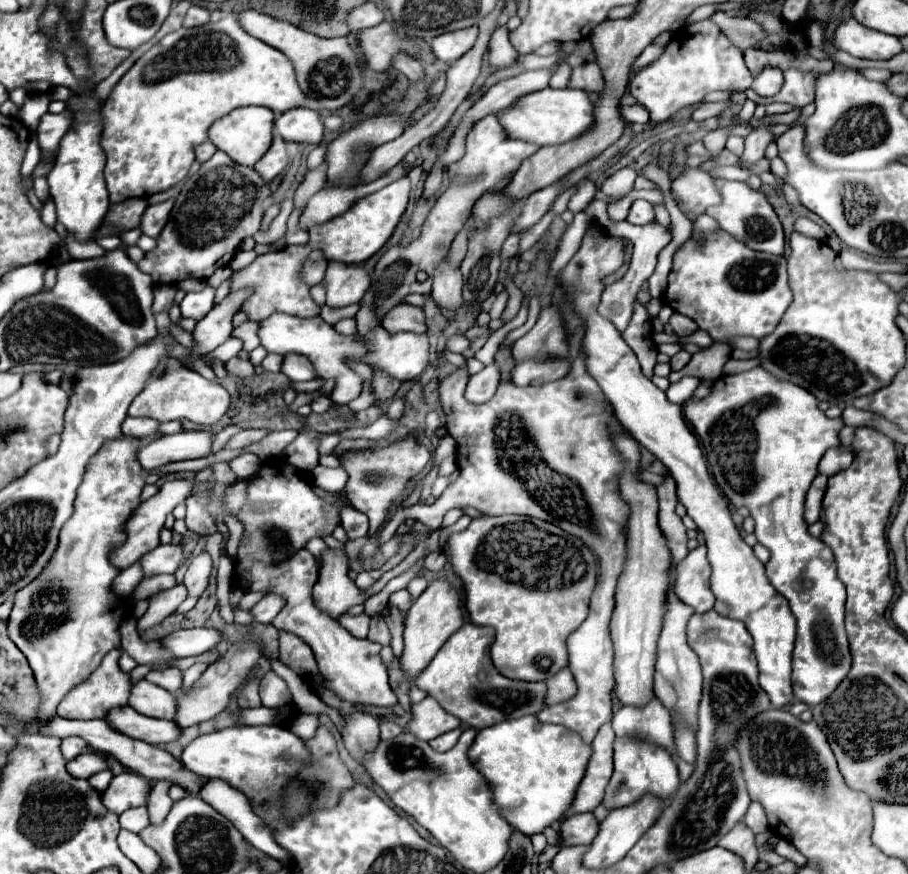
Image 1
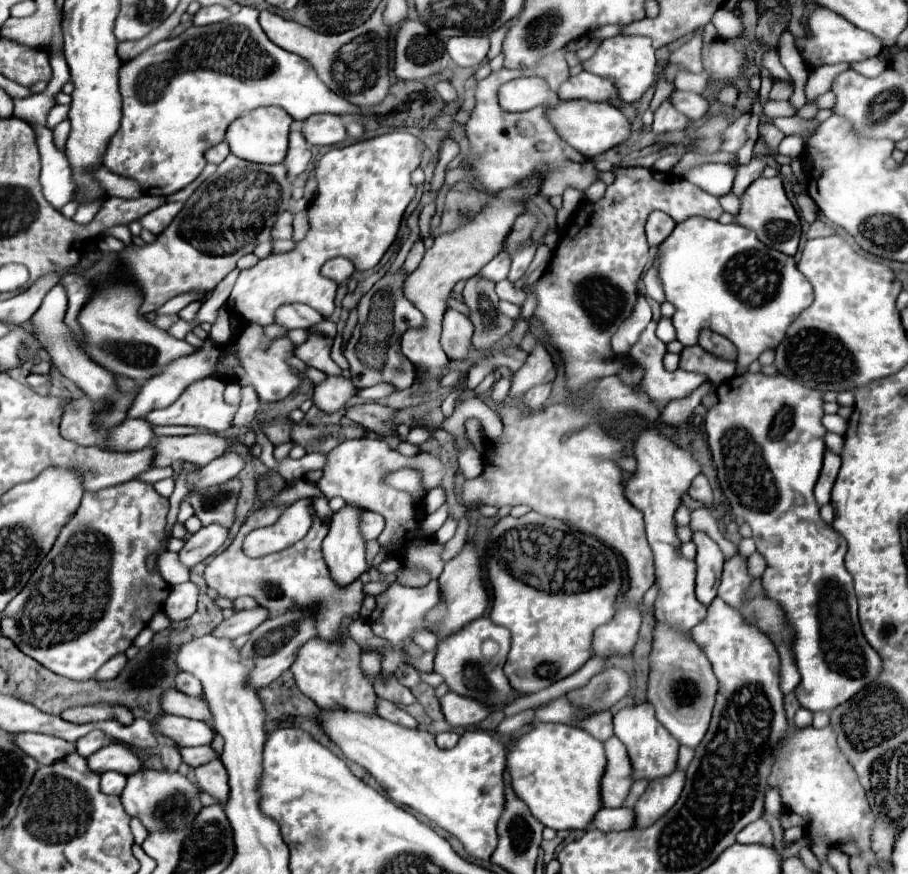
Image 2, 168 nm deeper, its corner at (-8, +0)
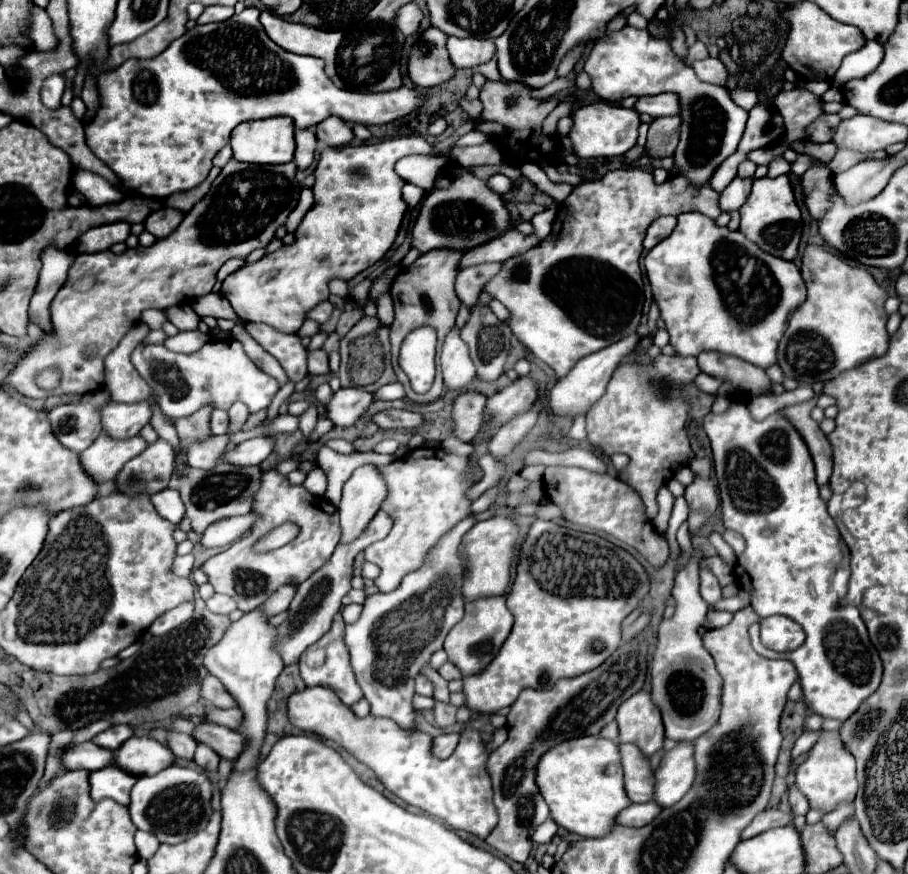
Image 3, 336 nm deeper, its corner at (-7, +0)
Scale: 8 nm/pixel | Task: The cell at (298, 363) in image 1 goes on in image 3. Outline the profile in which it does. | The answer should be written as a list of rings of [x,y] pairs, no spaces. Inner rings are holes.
[[[340,388],[326,406],[326,414],[334,422],[334,426],[354,426],[368,412],[372,400],[372,394],[366,390]]]

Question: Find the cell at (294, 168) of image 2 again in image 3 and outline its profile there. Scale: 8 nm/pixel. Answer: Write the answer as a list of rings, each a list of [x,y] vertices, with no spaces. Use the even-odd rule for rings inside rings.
[[[296,130],[296,154],[294,154],[294,162],[298,164],[300,170],[306,170],[312,160],[314,160],[314,152],[316,152],[316,134],[314,130]]]

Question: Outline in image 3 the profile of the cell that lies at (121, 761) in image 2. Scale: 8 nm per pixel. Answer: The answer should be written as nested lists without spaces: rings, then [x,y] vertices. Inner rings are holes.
[[[130,738],[118,750],[114,750],[114,764],[124,766],[134,776],[156,774],[168,766],[172,766],[176,756],[168,750],[166,744],[160,744],[154,738]]]

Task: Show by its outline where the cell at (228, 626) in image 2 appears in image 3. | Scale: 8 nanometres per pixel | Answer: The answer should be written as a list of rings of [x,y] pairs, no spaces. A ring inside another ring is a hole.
[[[280,586],[280,590],[276,590],[276,594],[272,594],[272,598],[268,598],[262,604],[264,612],[270,616],[276,616],[276,614],[288,610],[294,594],[296,594],[296,586]]]

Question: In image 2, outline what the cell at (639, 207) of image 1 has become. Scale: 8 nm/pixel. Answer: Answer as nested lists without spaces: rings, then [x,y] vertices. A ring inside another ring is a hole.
[[[651,212],[645,224],[645,234],[649,240],[649,246],[659,246],[675,228],[675,222],[671,216],[667,216],[665,212]]]

